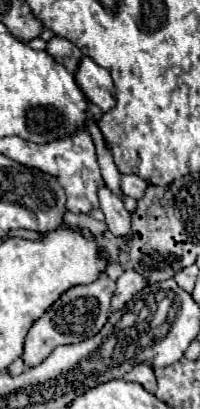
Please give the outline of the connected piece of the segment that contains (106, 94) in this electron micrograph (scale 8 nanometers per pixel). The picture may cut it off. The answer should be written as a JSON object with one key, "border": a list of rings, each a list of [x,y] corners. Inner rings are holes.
{"border":[[[82,58],[78,72],[74,74],[80,90],[102,108],[102,112],[108,112],[116,106],[116,88],[112,82],[112,76],[108,70],[98,66],[92,58]]]}

